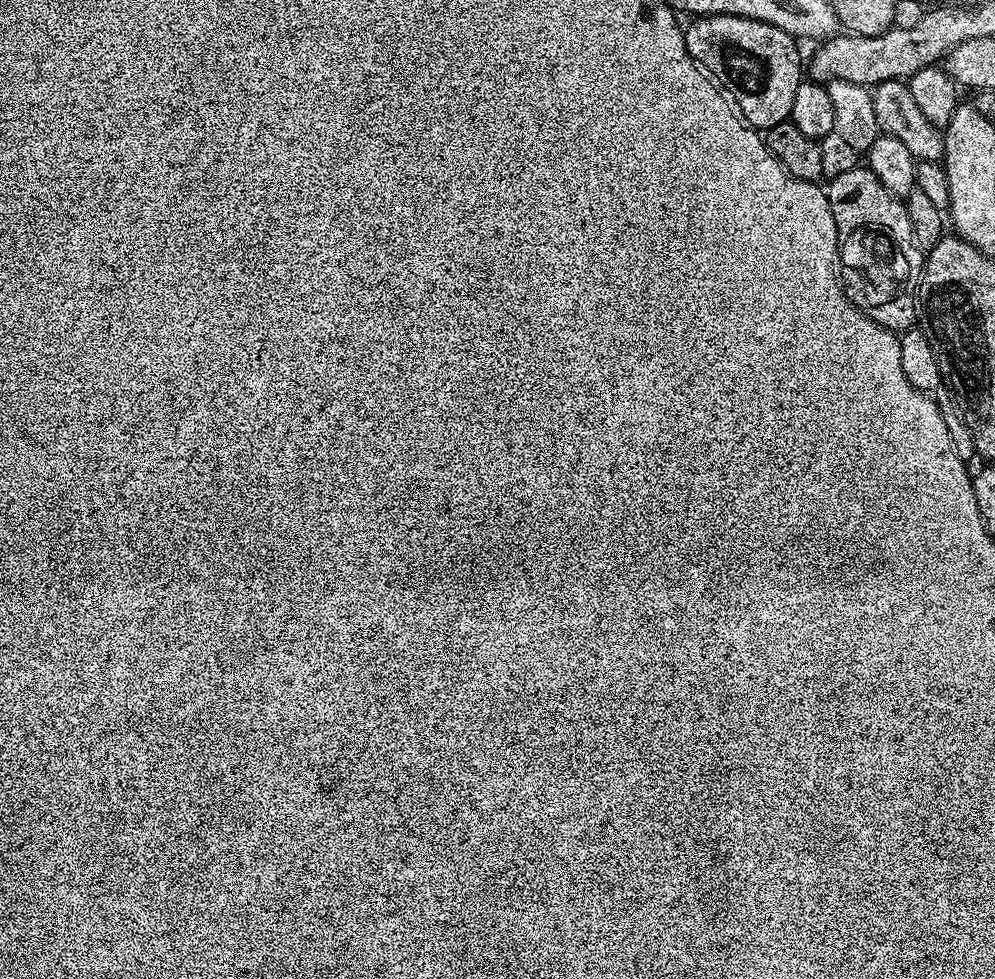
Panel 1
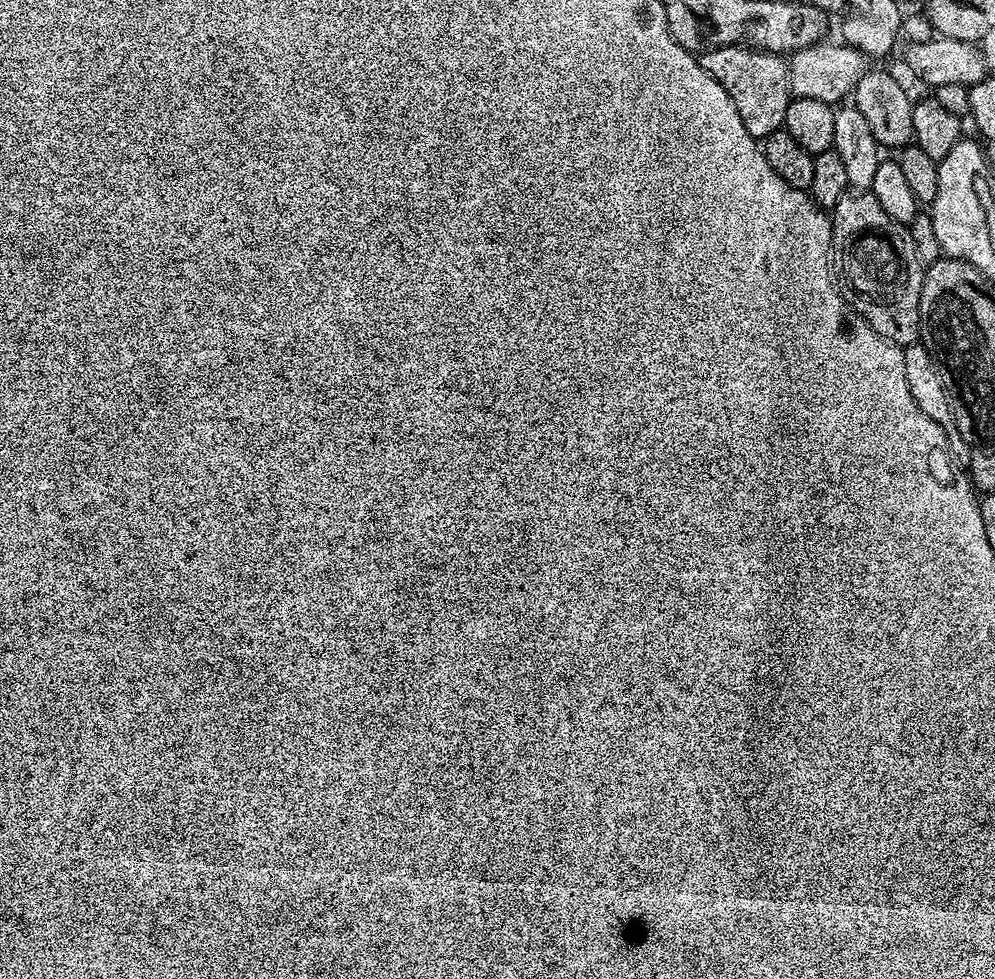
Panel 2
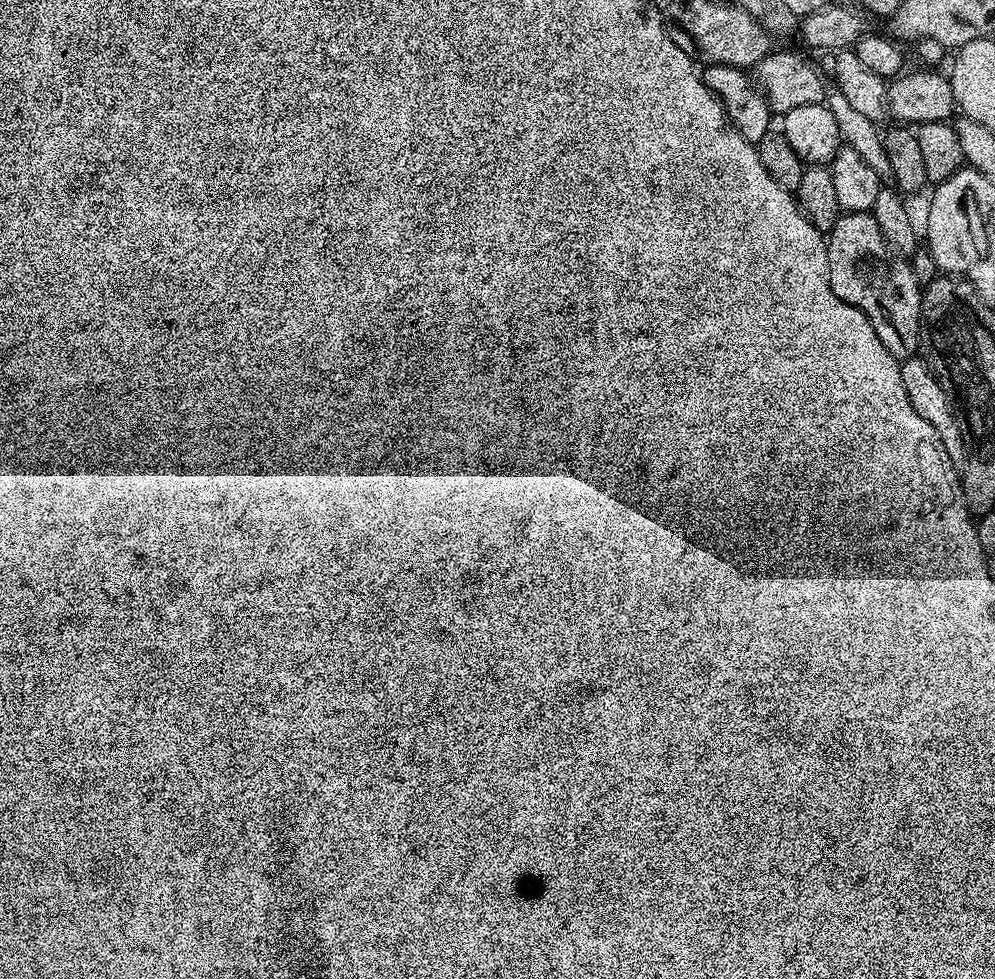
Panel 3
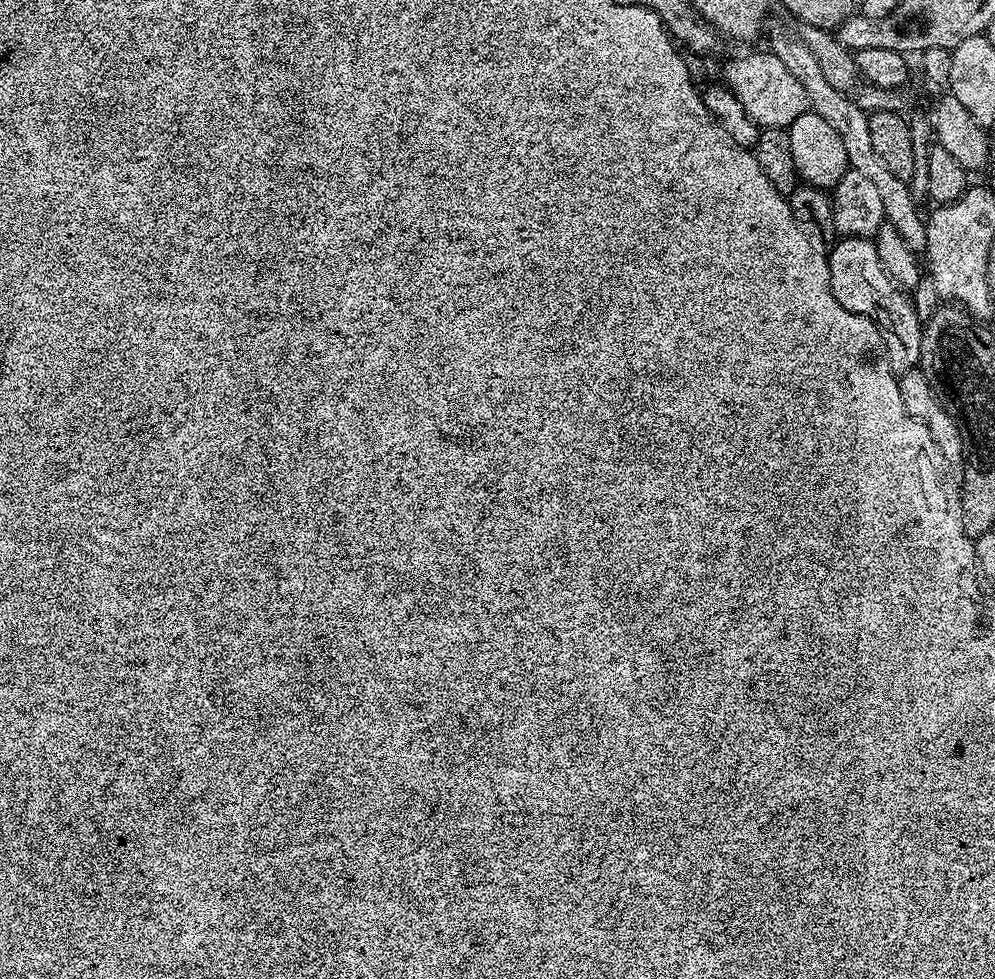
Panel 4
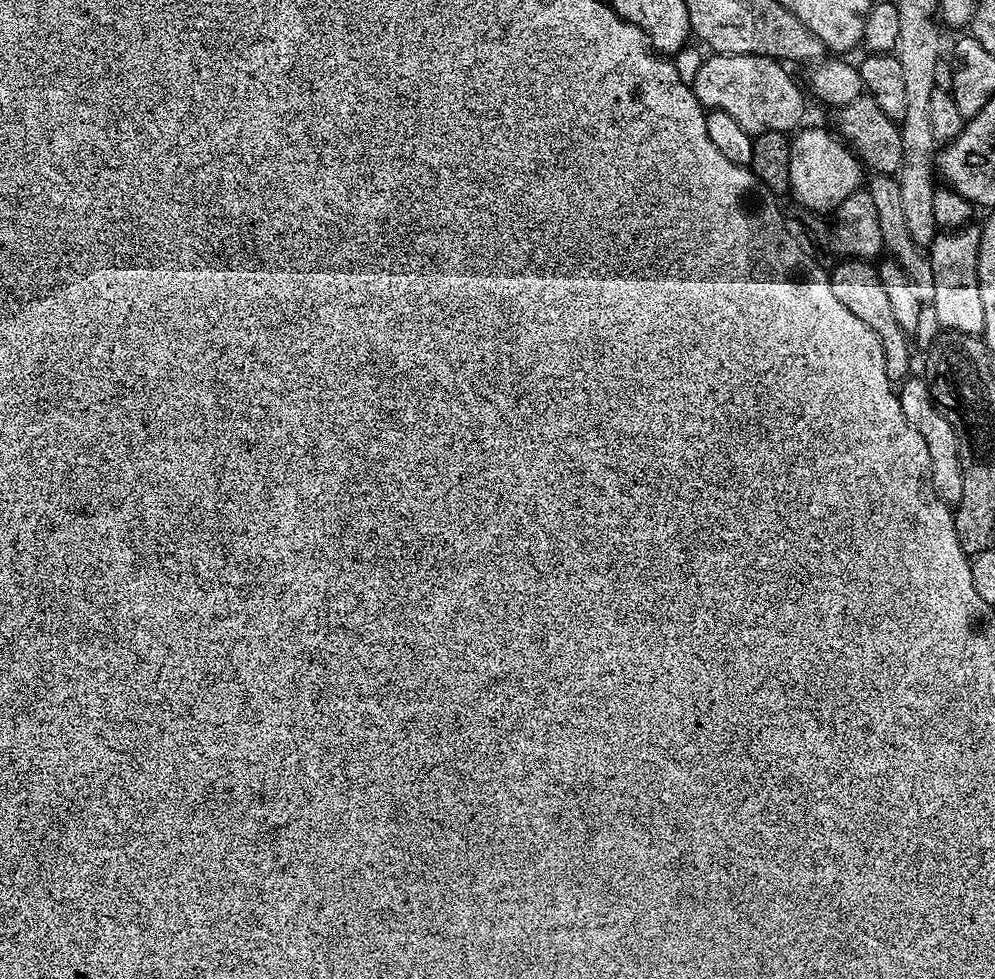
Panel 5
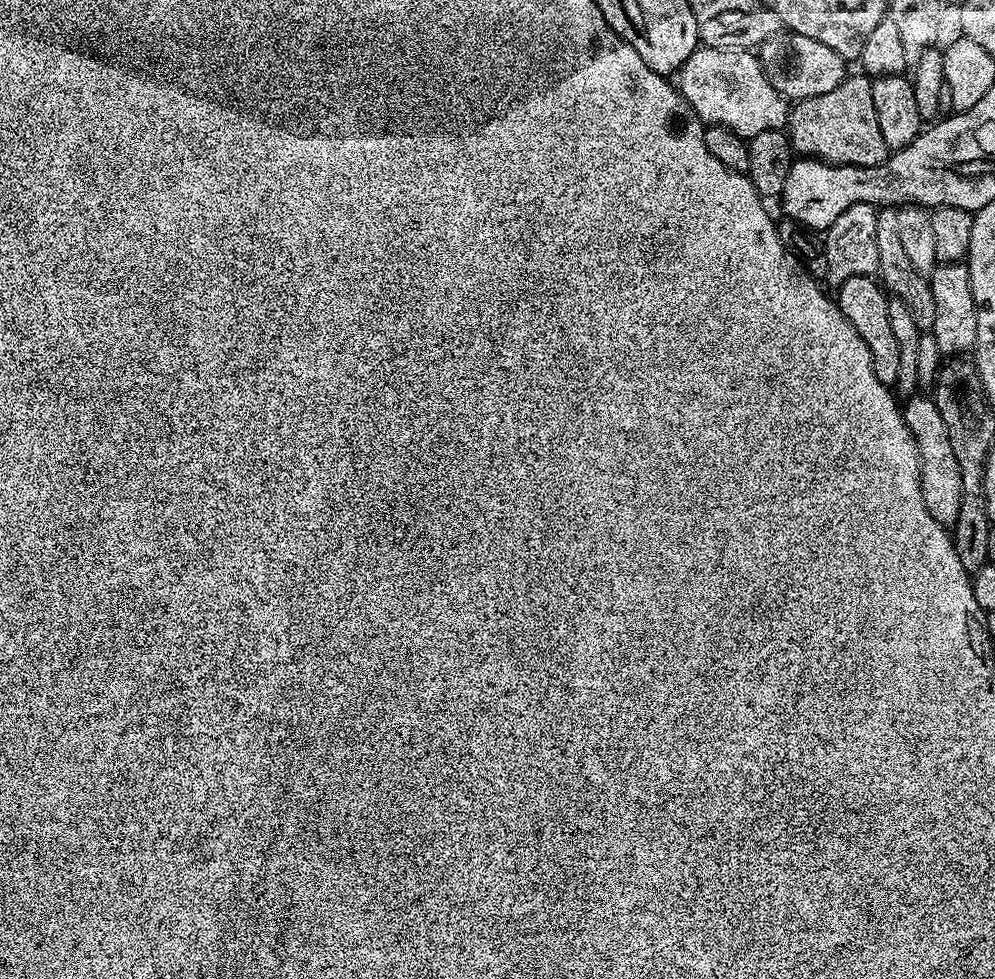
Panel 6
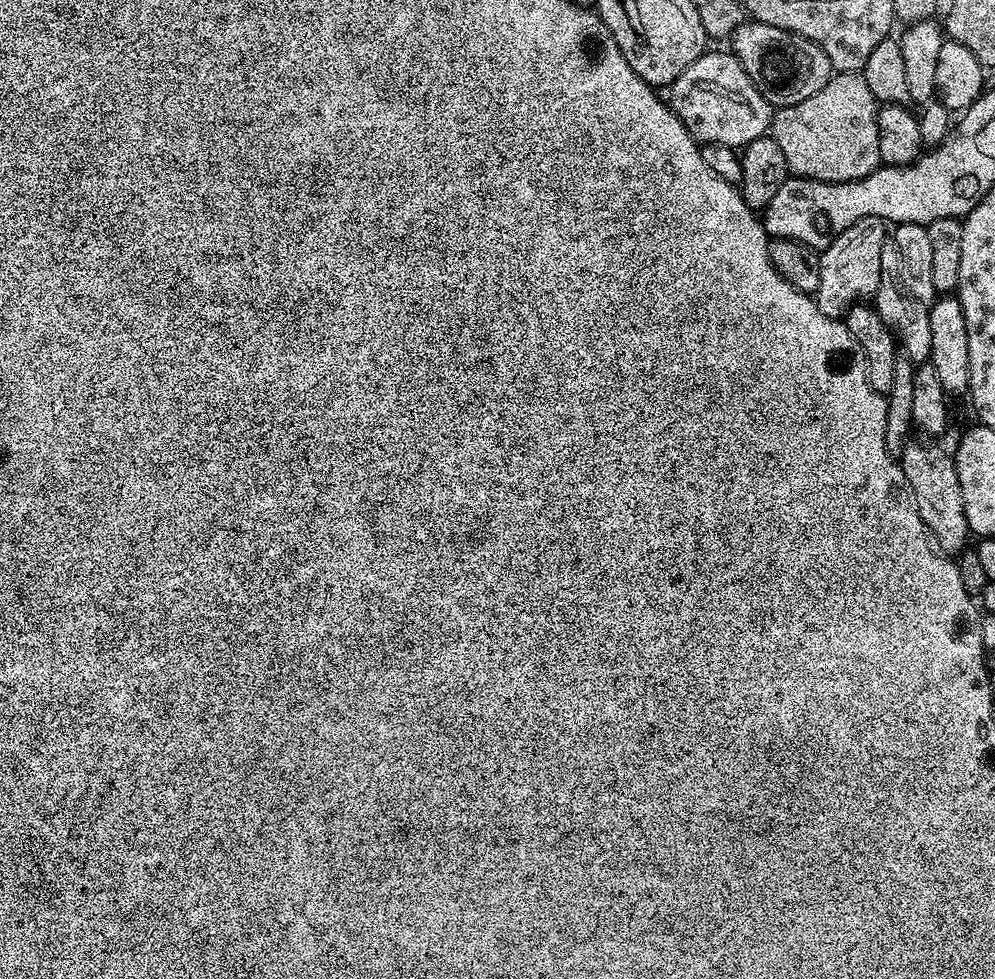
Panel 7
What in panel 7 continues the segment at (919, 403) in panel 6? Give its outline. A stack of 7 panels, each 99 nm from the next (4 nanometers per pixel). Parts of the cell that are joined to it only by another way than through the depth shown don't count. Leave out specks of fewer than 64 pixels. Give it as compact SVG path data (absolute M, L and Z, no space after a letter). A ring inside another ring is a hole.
M928 438L909 439L904 451L899 453L900 469L906 474L908 491L916 504L918 514L941 552L959 554L964 551L970 540L966 510L962 502L962 486L958 482L958 470L953 453L939 448L939 443Z

